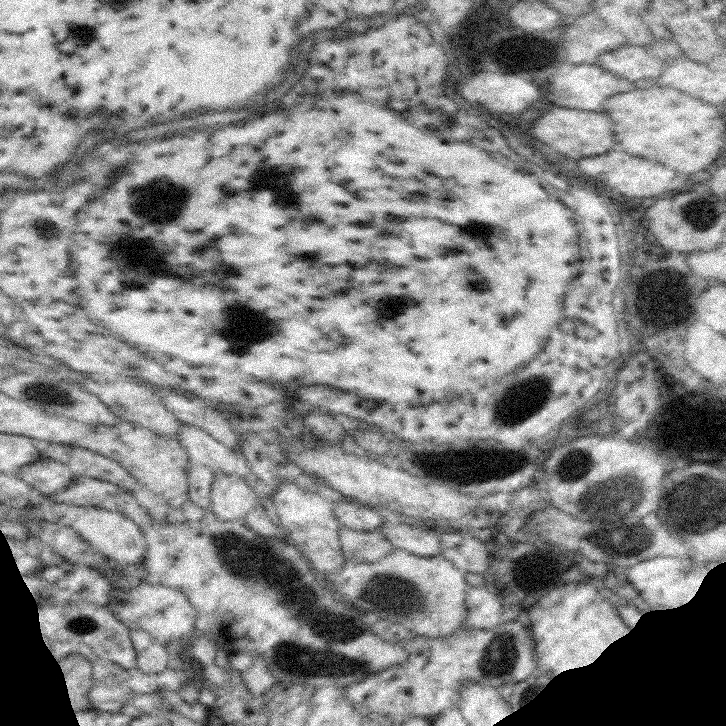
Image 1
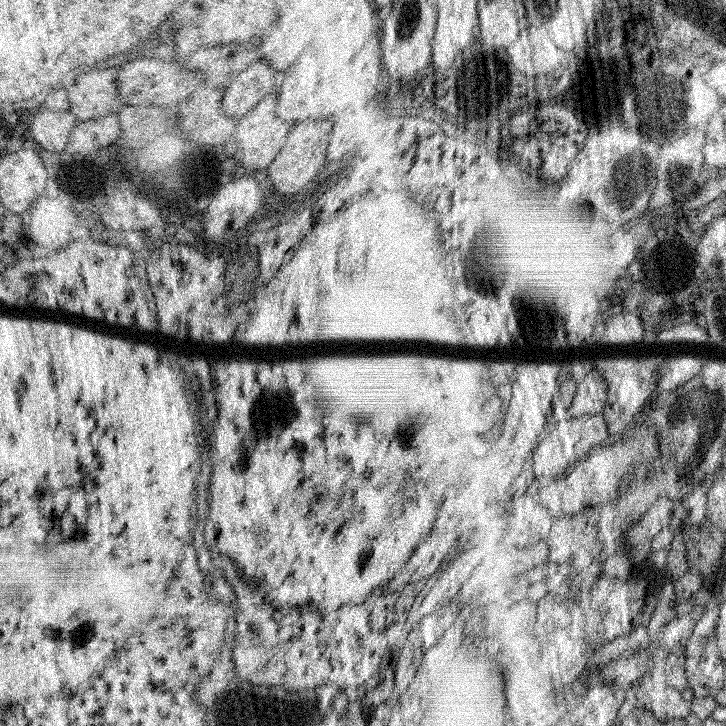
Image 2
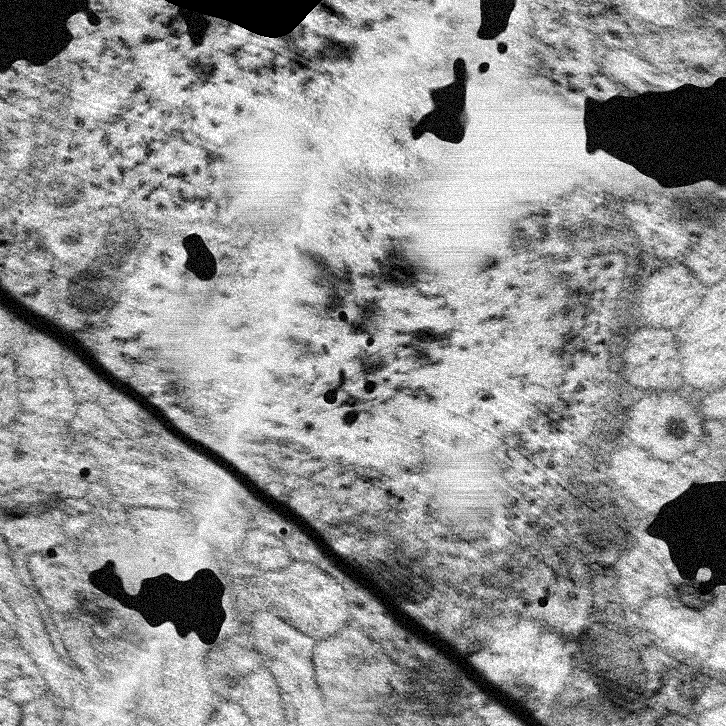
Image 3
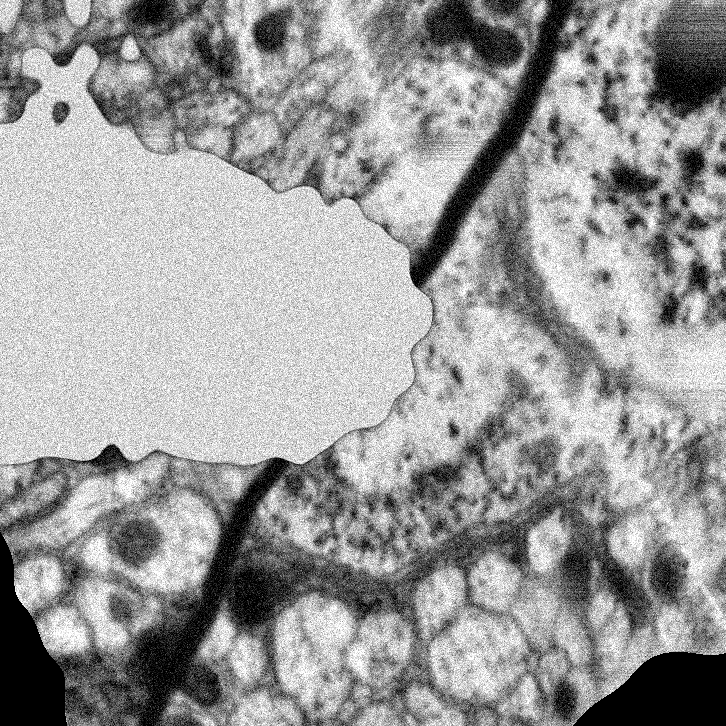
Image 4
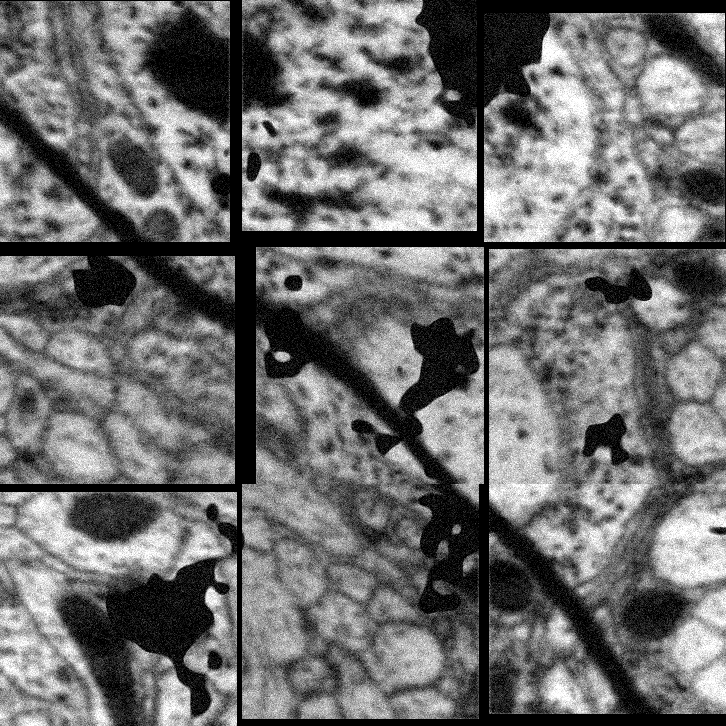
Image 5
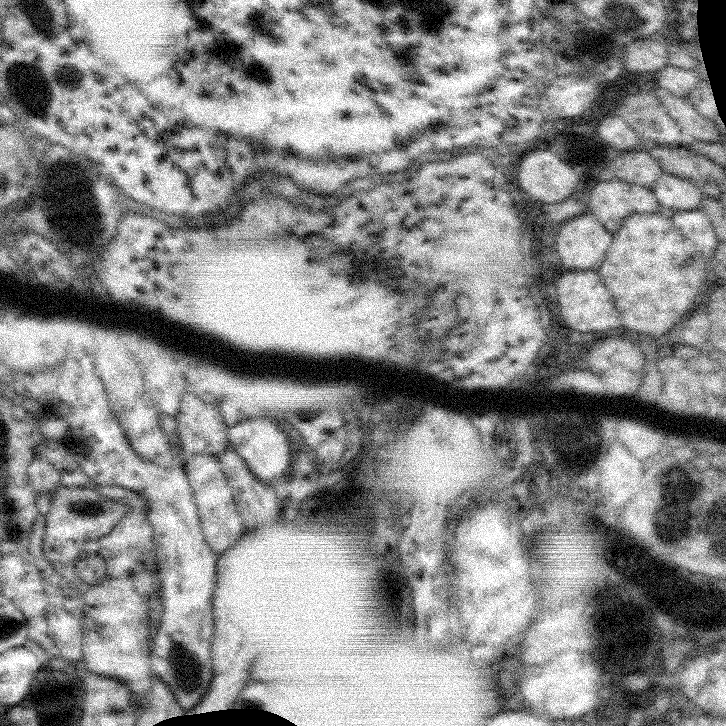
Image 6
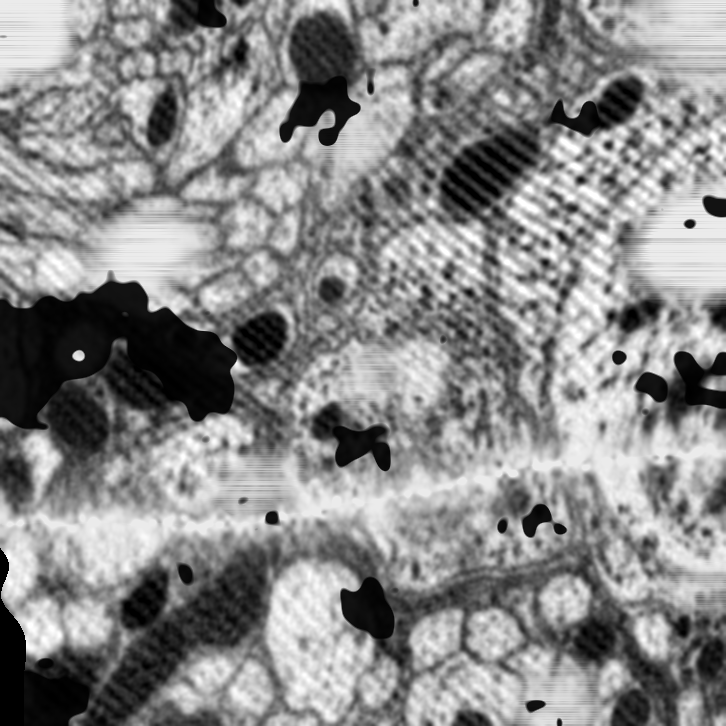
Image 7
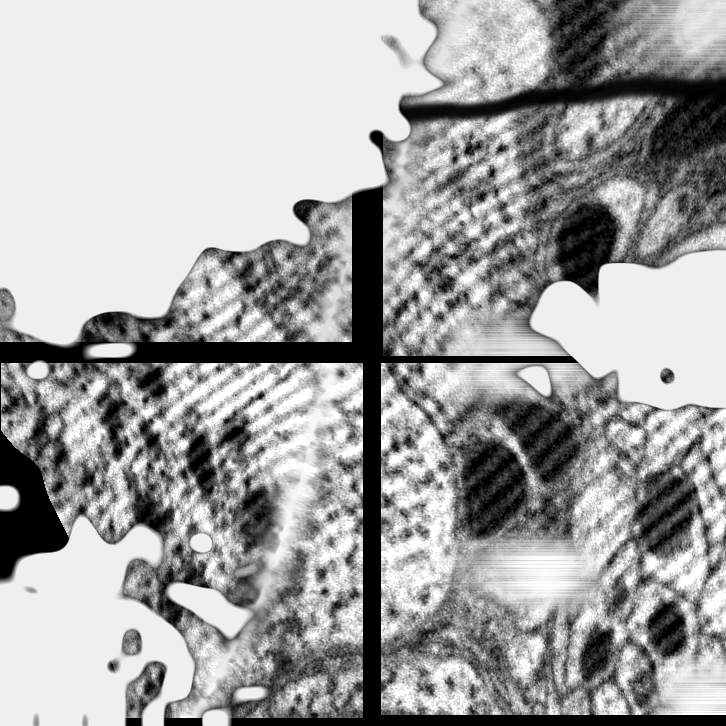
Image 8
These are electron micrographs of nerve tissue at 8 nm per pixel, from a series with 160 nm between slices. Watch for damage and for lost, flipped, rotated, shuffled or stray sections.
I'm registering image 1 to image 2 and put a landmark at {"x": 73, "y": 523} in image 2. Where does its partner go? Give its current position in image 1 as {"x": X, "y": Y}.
{"x": 142, "y": 12}

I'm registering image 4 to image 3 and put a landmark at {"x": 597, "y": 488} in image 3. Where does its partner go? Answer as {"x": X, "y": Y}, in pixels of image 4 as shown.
{"x": 298, "y": 596}

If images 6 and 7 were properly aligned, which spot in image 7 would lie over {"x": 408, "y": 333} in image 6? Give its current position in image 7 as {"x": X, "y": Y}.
{"x": 402, "y": 464}

